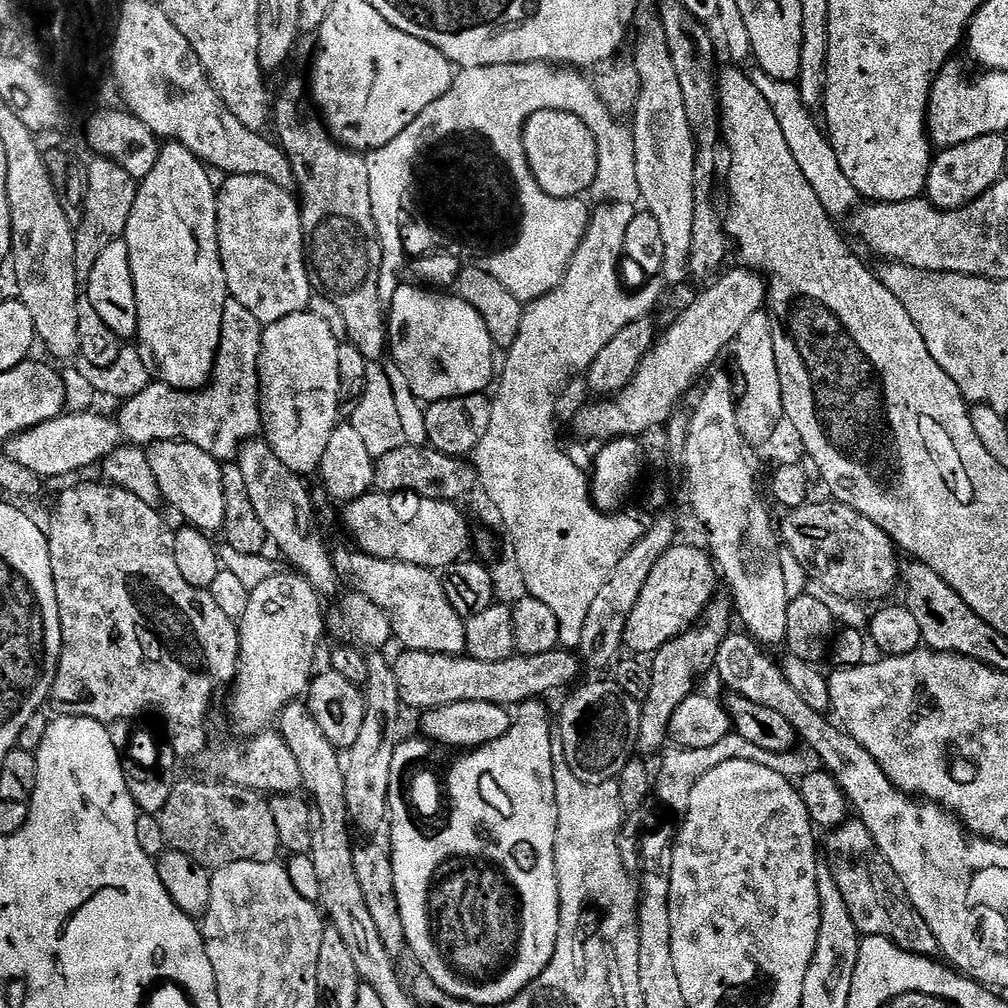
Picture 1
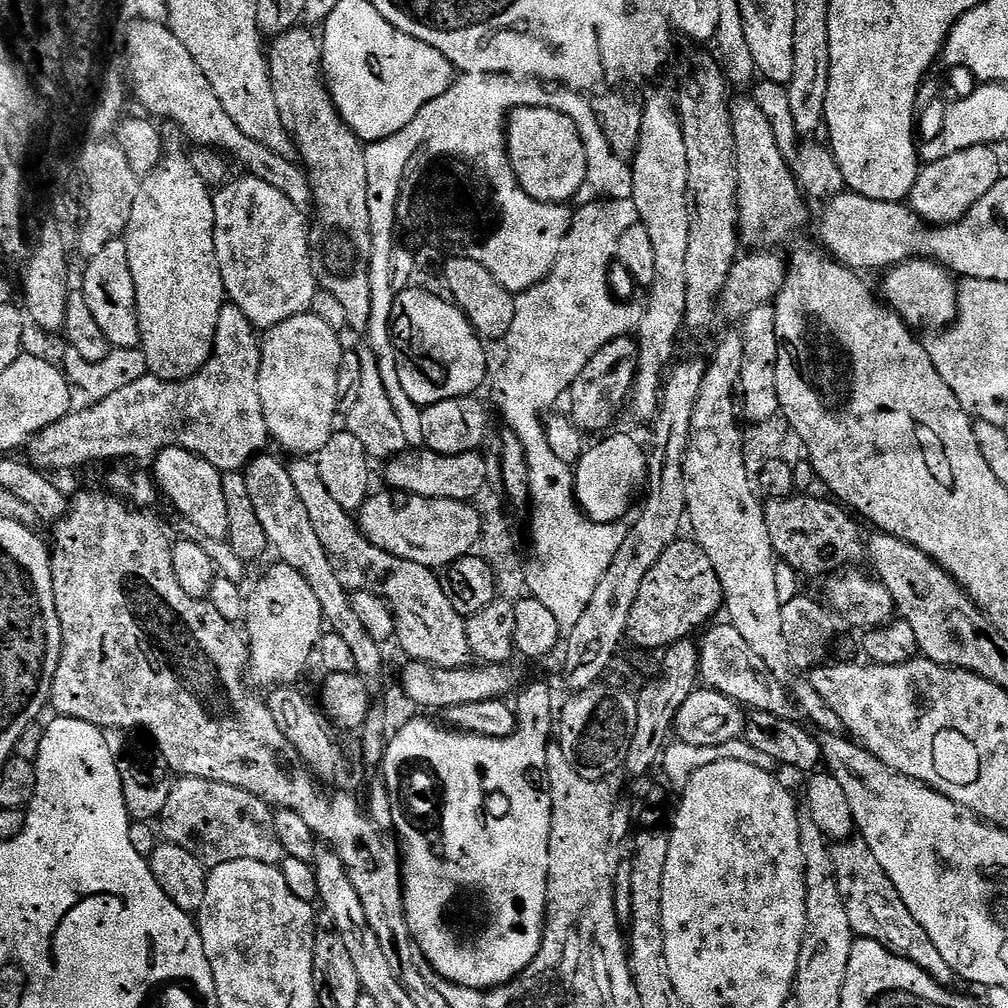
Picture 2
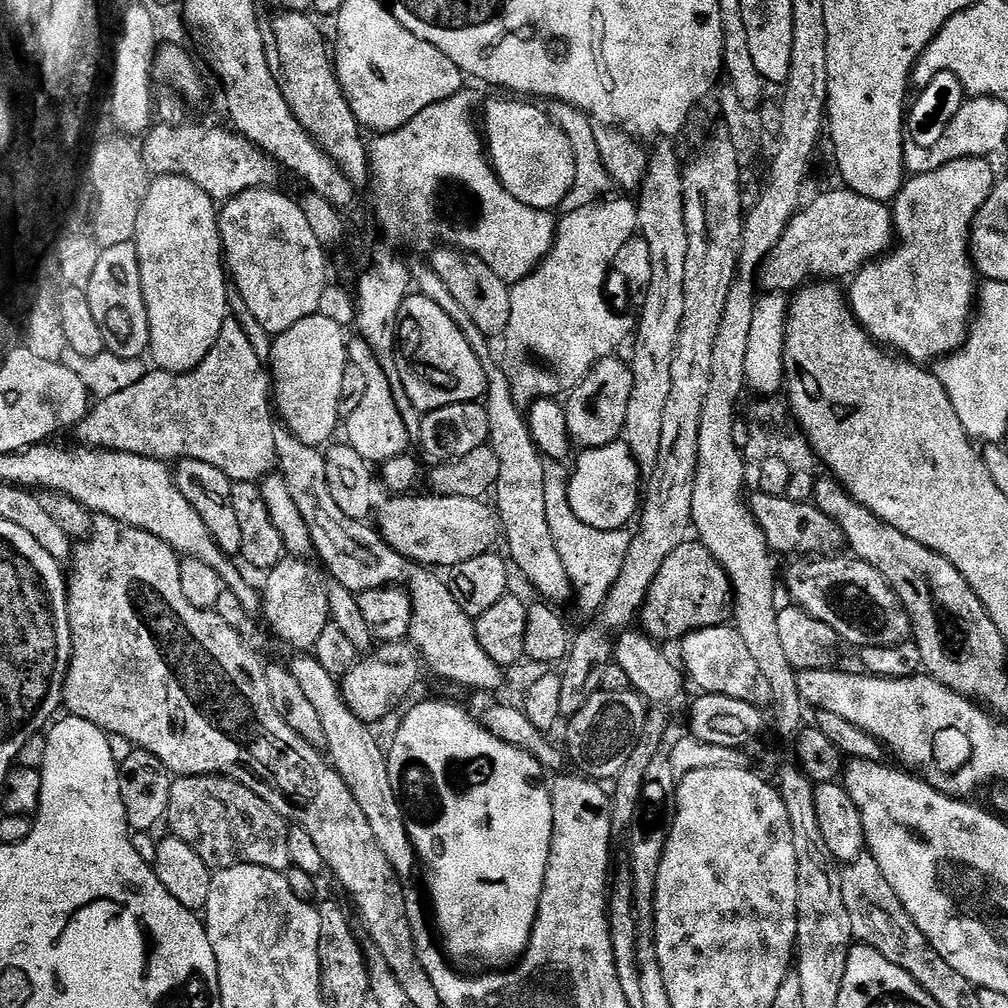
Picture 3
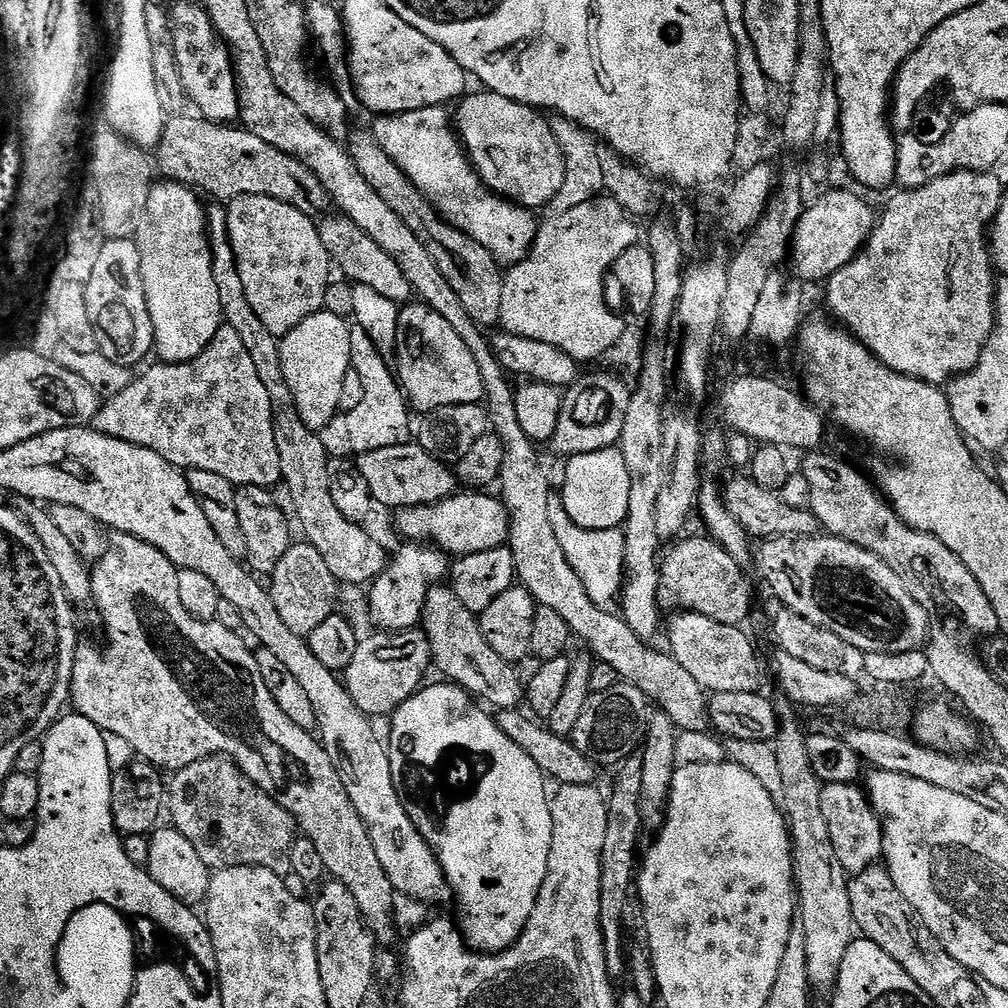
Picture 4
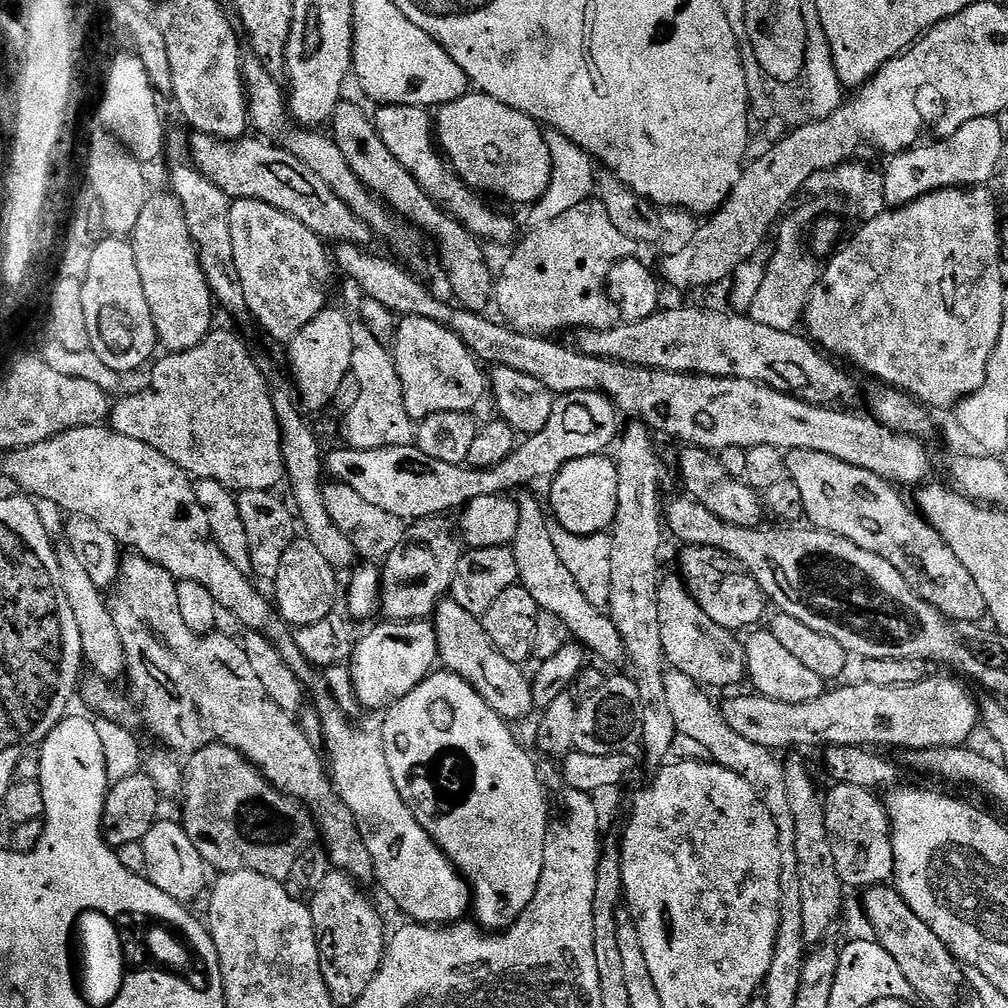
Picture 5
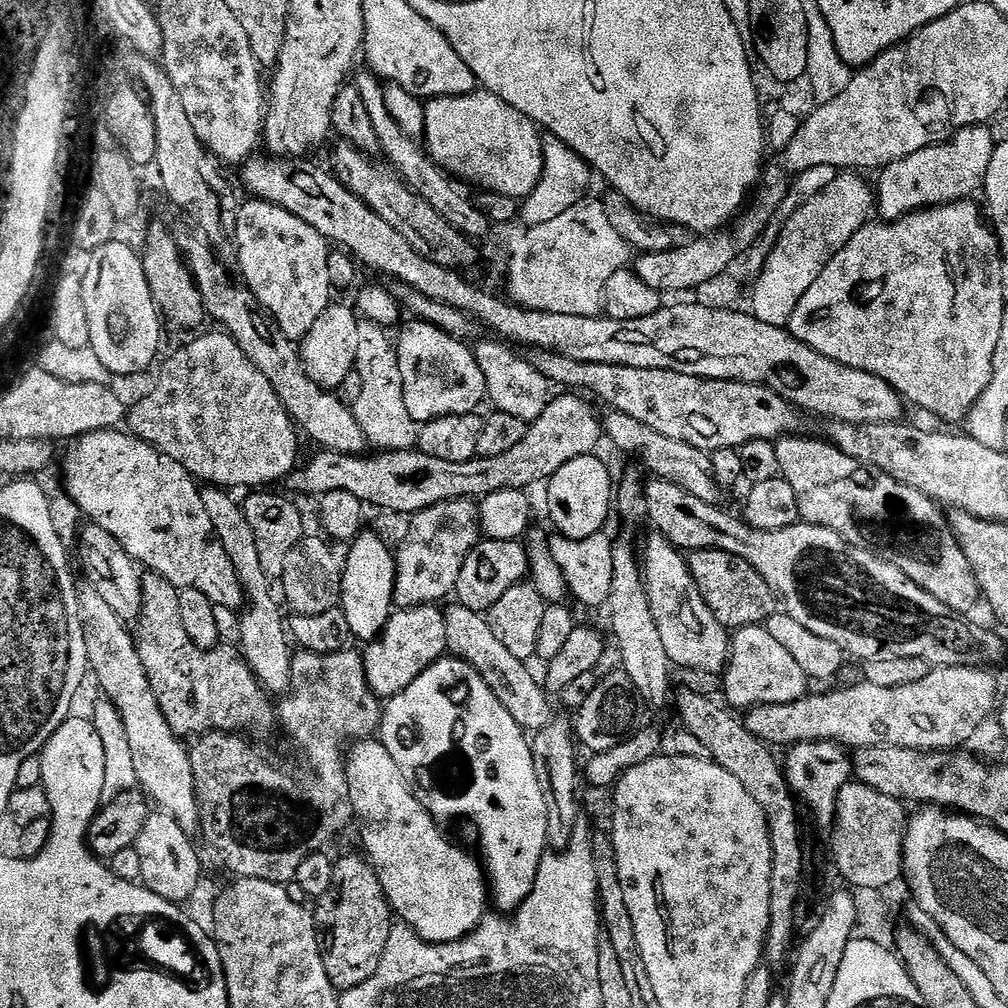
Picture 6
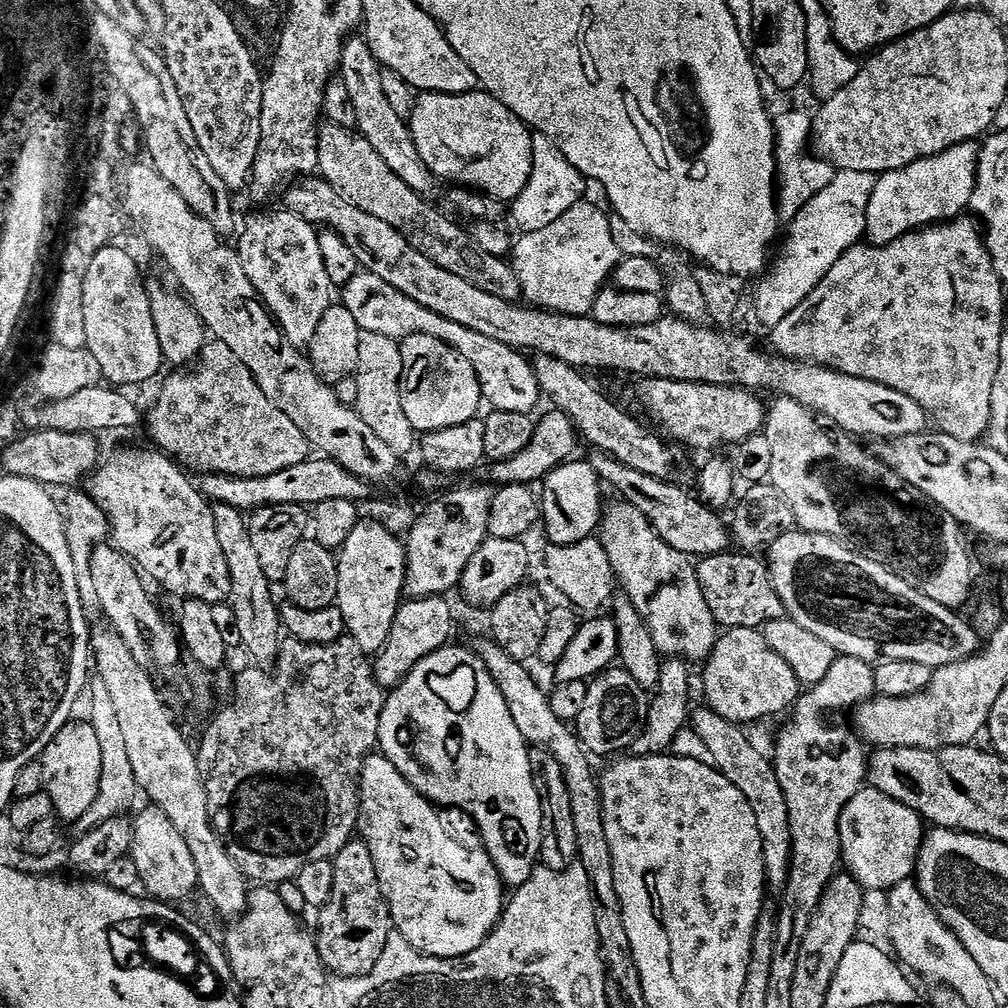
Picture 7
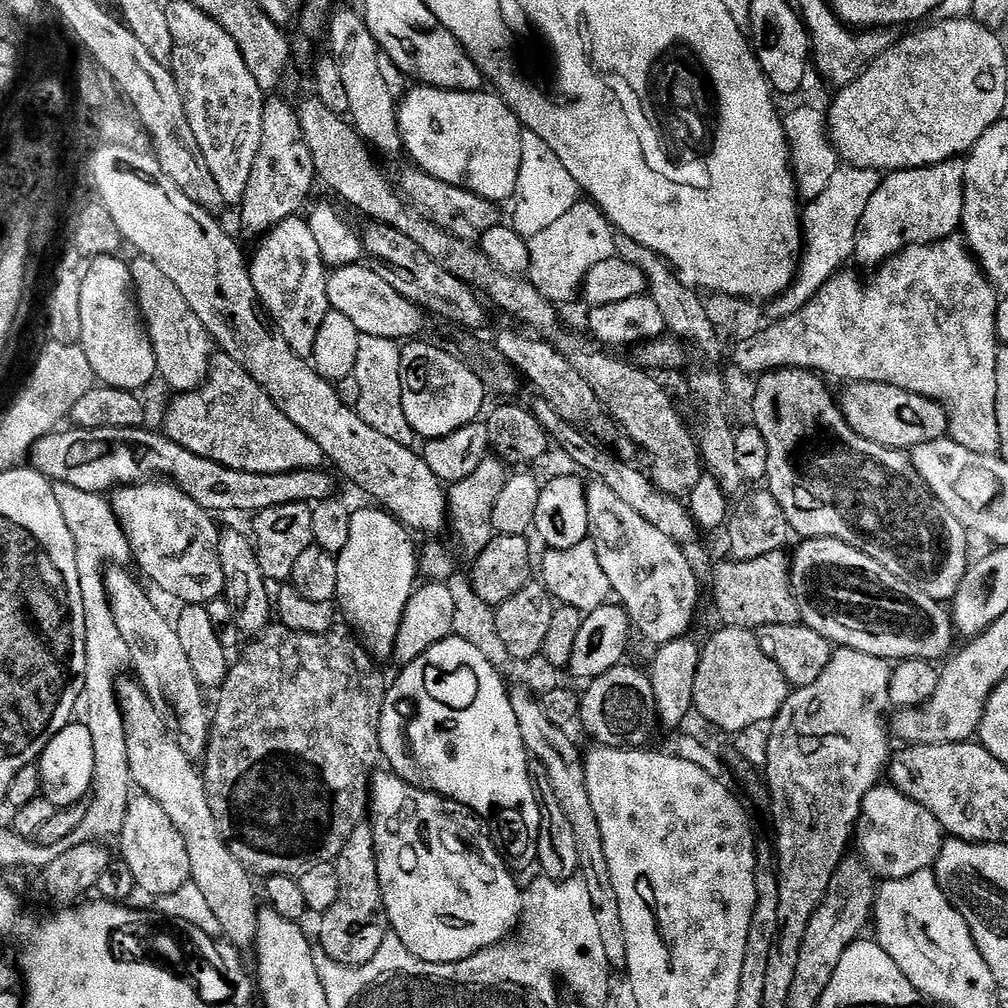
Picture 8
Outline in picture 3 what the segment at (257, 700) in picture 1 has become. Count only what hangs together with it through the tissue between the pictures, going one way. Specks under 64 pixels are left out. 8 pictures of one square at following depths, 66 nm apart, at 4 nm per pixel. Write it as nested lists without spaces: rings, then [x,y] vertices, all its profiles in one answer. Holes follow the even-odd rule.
[[[285,555],[267,573],[268,581],[264,588],[262,584],[262,620],[272,627],[272,632],[278,639],[285,640],[290,647],[296,648],[292,650],[315,649],[319,635],[330,622],[326,576],[312,562],[308,558]]]

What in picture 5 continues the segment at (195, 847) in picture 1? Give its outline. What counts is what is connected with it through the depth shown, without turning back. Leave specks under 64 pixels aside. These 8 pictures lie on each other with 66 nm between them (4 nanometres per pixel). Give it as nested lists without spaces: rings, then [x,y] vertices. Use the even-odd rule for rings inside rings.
[[[211,744],[202,750],[191,753],[191,755],[187,757],[187,760],[186,767],[183,769],[184,787],[182,789],[182,801],[184,800],[184,817],[182,817],[182,823],[186,834],[190,834],[190,842],[194,842],[198,854],[202,854],[205,865],[207,865],[209,869],[216,868],[215,871],[217,873],[250,870],[254,874],[266,874],[266,878],[274,878],[281,882],[287,881],[289,877],[291,877],[298,856],[308,847],[317,843],[318,829],[315,816],[313,816],[300,801],[294,799],[292,796],[287,796],[285,792],[278,791],[241,752],[234,750],[230,746],[226,746],[225,744]]]

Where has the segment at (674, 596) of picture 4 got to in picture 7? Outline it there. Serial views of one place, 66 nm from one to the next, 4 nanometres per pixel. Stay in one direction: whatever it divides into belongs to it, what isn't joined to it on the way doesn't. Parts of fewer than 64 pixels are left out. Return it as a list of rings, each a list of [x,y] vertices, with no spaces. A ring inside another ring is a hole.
[[[725,550],[713,556],[705,556],[696,564],[696,573],[702,586],[702,594],[706,598],[706,606],[710,606],[710,614],[714,614],[717,625],[724,630],[760,630],[766,622],[785,619],[782,598],[778,598],[772,585],[772,575],[768,572],[767,563],[759,555],[732,551]]]

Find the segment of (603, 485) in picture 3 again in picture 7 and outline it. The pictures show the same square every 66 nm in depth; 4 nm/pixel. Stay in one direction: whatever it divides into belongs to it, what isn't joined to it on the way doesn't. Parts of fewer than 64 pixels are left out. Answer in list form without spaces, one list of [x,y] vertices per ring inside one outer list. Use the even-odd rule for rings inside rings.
[[[573,459],[555,468],[542,481],[544,496],[539,497],[542,513],[542,528],[548,531],[548,544],[577,544],[589,539],[599,529],[602,513],[606,507],[606,500],[600,497],[602,481],[597,472],[583,459]]]

